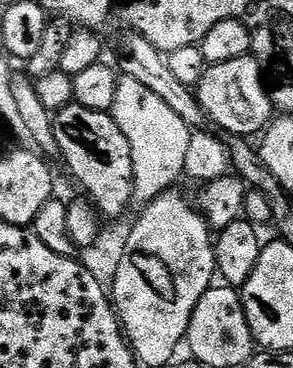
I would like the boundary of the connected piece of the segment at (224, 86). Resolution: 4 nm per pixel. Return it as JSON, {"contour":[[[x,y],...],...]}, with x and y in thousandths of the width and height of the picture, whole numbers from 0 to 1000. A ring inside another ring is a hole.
{"contour":[[[860,149],[710,179],[666,234],[666,255],[710,326],[802,372],[850,378],[860,361],[887,364],[939,315],[908,212]]]}

